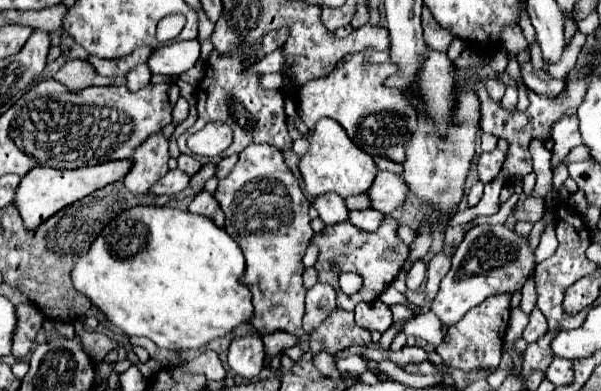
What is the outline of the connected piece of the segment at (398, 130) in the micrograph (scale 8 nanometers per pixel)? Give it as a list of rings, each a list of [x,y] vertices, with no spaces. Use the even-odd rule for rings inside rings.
[[[364,49],[346,55],[328,77],[310,81],[302,89],[298,115],[308,129],[314,129],[322,117],[336,119],[362,151],[372,157],[386,157],[394,163],[404,163],[406,143],[418,127],[418,113],[406,91],[384,85],[392,73],[396,73],[396,67],[390,61],[390,49]]]

